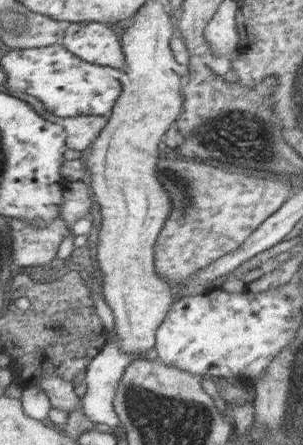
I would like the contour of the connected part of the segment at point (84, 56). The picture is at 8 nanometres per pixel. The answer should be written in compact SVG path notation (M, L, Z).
M71 22L60 45L87 63L107 65L122 71L126 67L120 37L110 24Z

